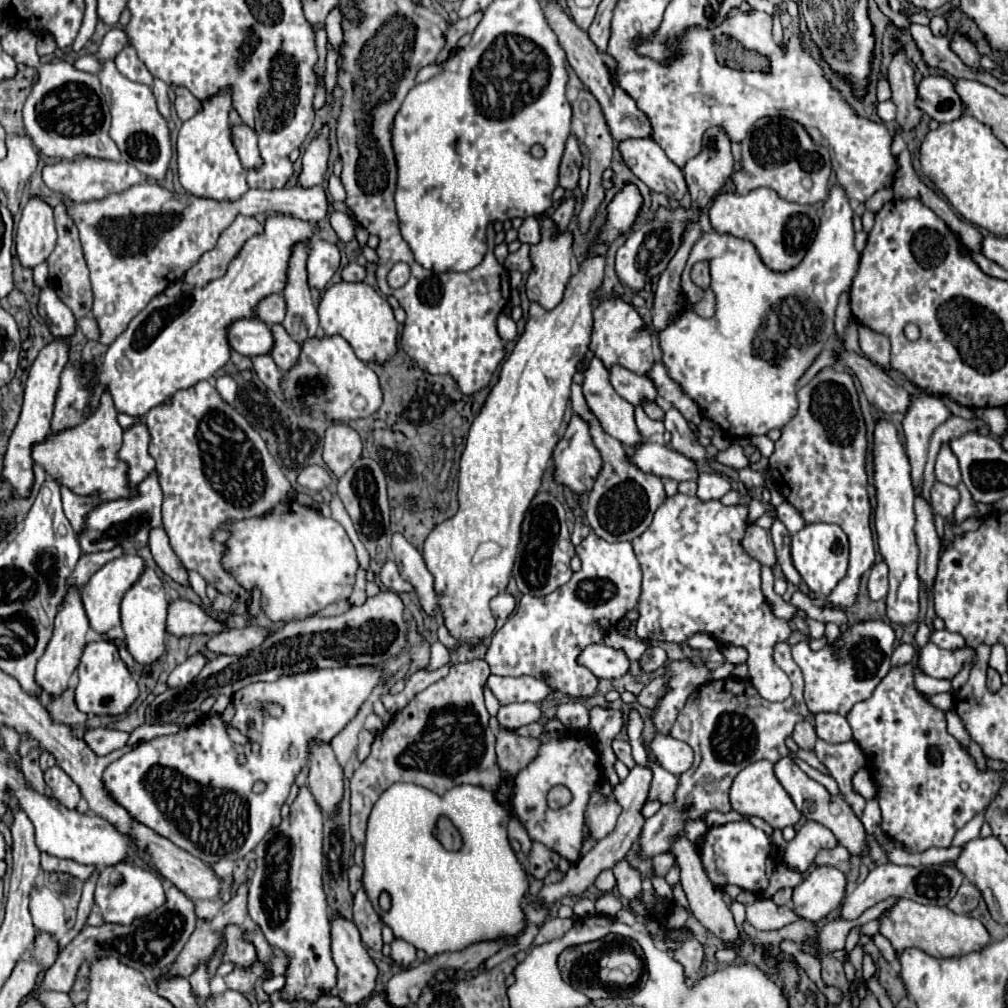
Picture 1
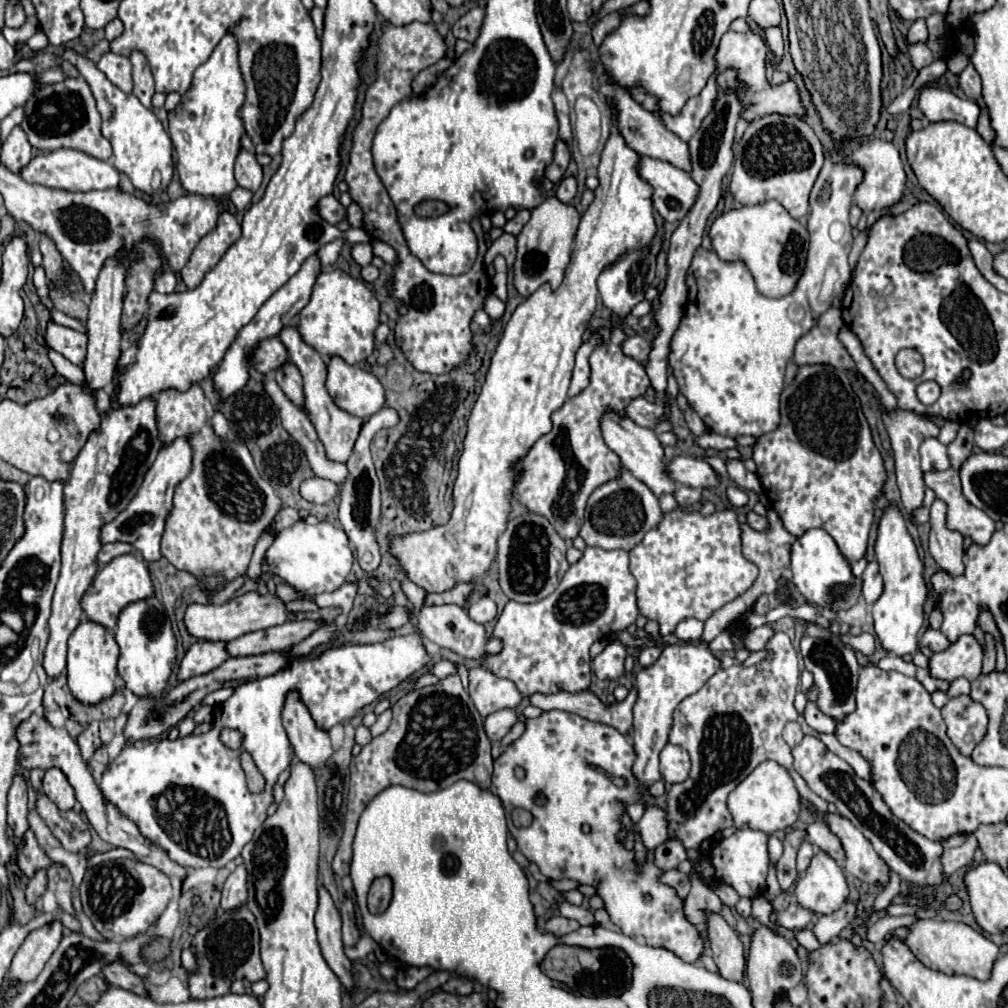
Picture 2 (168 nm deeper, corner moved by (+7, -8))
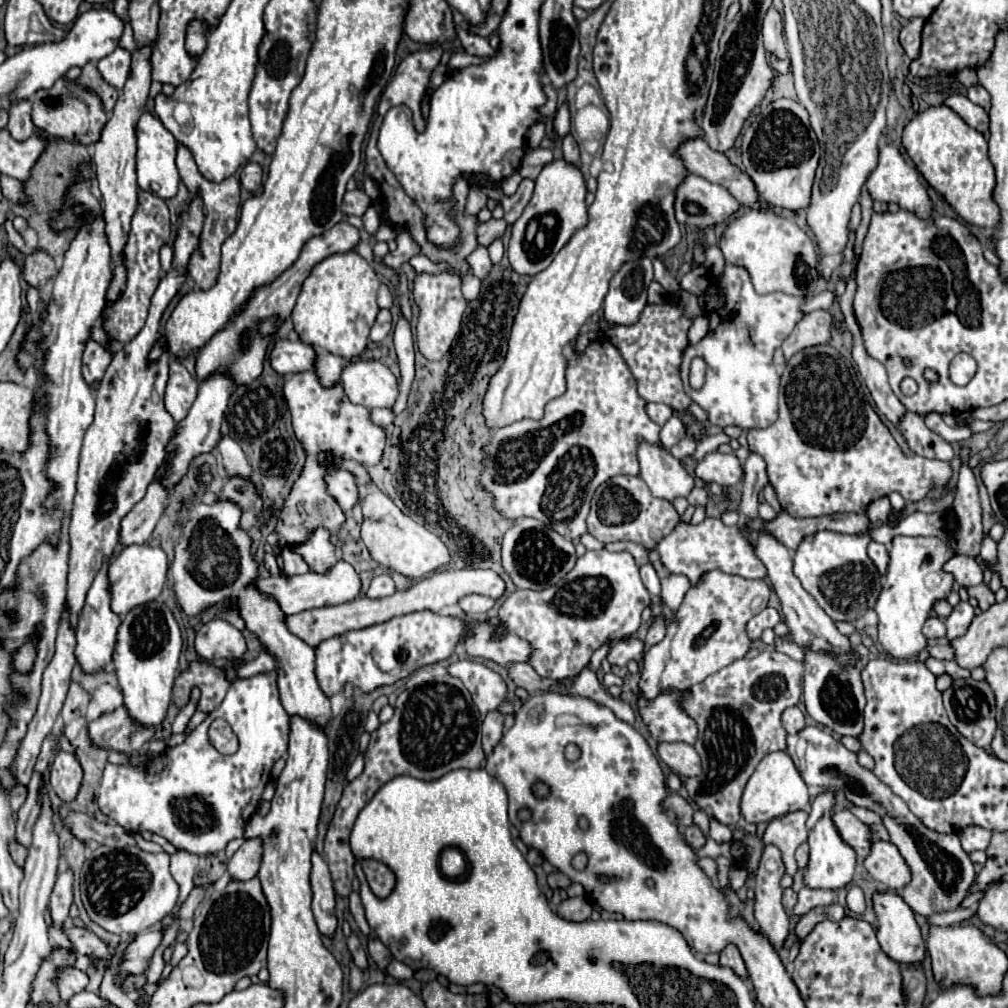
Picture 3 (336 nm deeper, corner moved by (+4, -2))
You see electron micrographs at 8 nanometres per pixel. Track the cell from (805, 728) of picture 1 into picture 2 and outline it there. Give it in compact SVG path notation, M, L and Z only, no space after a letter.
M792 721L792 723L788 723L786 727L784 727L784 741L790 745L790 747L796 747L800 741L802 741L802 729L800 729L800 725L796 723L796 721Z

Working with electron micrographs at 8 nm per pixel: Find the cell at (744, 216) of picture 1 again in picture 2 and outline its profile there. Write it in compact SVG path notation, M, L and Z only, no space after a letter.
M764 201L752 207L740 207L718 215L710 227L714 251L724 261L744 261L766 297L788 295L804 271L808 251L808 231L778 201Z

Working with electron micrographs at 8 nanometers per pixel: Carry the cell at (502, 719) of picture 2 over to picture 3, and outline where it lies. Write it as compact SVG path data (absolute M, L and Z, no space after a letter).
M499 711L487 713L487 717L483 721L483 743L481 743L485 755L489 755L493 751L493 747L499 743L499 739L503 737L503 721L505 721L505 717Z

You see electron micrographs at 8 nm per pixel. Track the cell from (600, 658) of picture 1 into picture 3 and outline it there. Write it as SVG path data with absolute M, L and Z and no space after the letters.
M625 637L625 639L619 639L611 645L611 651L607 655L607 661L611 665L619 665L619 667L625 667L631 659L639 661L645 653L645 643L637 637Z

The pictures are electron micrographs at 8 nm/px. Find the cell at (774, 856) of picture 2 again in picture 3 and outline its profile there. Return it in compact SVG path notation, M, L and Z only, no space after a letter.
M775 845L763 849L759 867L755 871L755 919L761 925L761 933L779 949L789 933L789 917L781 905L781 877L785 865L781 851Z

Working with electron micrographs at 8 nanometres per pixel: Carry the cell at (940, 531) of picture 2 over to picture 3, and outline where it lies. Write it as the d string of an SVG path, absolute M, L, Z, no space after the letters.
M957 555L957 557L953 557L953 559L949 559L949 561L945 563L945 569L947 569L947 571L955 577L955 581L957 581L961 587L965 587L965 589L983 583L983 571L981 571L979 563L977 563L975 559L971 559L971 557L961 557L961 555Z

